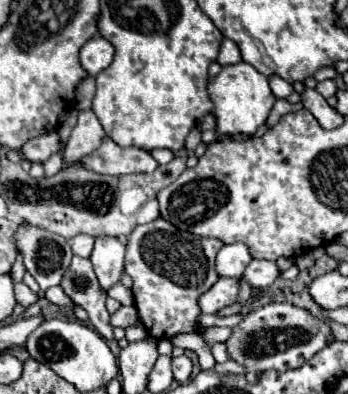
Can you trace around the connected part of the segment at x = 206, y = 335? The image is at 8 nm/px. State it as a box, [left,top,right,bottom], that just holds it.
[201,327,232,349]

